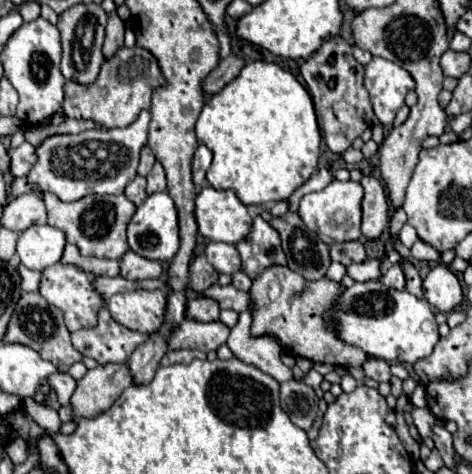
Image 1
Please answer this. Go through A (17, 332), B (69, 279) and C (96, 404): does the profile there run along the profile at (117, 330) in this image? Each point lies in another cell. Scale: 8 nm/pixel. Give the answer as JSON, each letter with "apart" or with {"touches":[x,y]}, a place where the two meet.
{"A":{"touches":[73,345]},"B":{"touches":[90,326]},"C":{"touches":[112,362]}}

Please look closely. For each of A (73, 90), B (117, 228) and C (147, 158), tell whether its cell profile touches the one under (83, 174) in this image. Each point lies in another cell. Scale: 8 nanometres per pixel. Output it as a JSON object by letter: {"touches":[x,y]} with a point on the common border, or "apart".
{"A":{"touches":[125,125]},"B":{"touches":[80,197]},"C":{"touches":[138,159]}}

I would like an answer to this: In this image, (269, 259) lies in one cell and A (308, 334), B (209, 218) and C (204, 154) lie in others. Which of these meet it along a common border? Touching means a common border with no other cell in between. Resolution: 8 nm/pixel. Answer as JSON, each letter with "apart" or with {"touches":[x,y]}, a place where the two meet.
{"A":{"touches":[268,267]},"B":{"touches":[248,233]},"C":"apart"}

